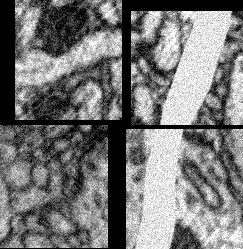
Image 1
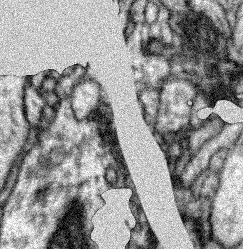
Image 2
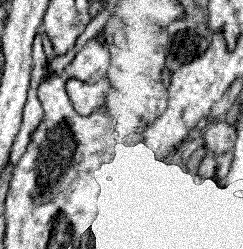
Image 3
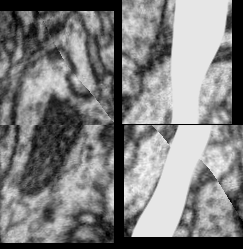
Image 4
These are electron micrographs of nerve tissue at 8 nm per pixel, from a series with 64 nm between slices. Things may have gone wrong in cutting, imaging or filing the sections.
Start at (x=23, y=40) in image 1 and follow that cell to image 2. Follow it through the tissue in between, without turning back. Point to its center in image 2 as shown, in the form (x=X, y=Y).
(x=198, y=1)

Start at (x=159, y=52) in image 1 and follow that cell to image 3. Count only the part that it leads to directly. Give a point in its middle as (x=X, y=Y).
(x=67, y=16)

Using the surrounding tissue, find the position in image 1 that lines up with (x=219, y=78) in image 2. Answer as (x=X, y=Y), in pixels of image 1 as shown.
(x=51, y=81)

